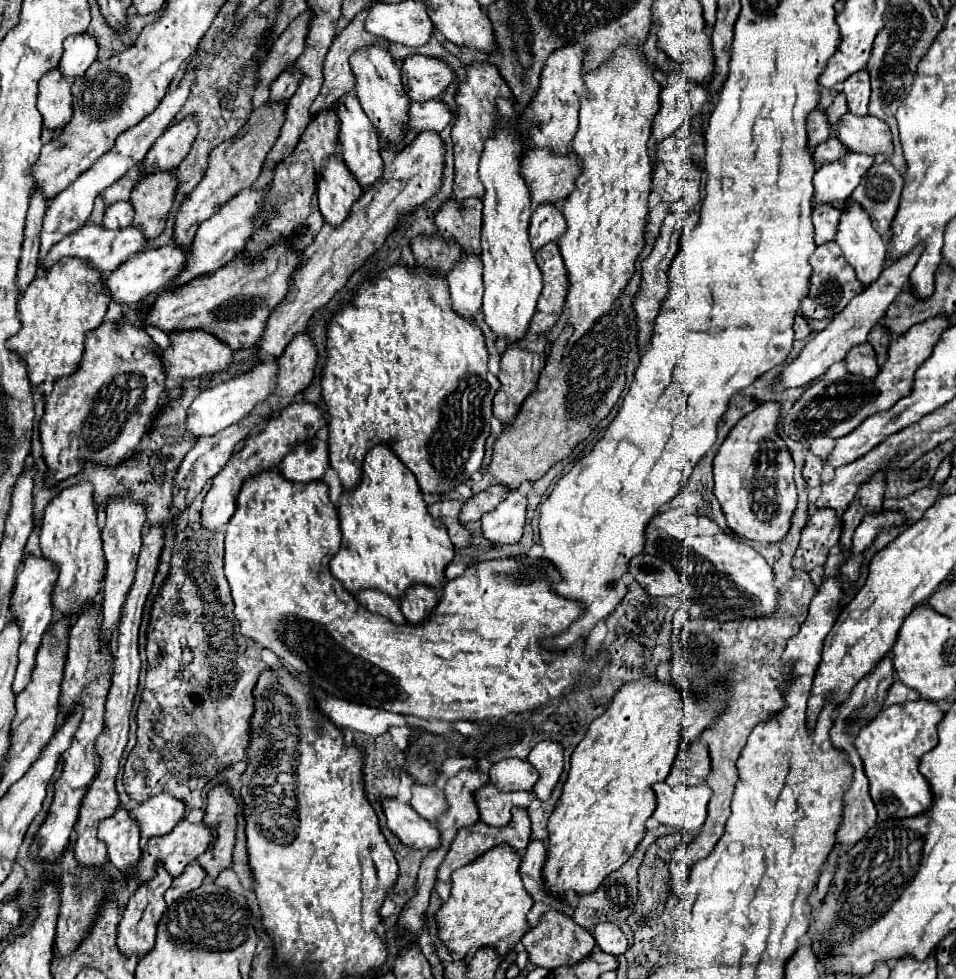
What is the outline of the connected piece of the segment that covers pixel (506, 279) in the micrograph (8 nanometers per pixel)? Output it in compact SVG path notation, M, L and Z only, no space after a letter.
M499 129L493 139L487 139L479 163L479 177L485 187L483 197L483 231L481 231L481 261L483 261L483 315L491 331L507 345L523 341L529 333L531 319L537 311L537 299L543 289L543 273L533 257L527 239L531 217L529 191L519 173L523 145L517 133Z

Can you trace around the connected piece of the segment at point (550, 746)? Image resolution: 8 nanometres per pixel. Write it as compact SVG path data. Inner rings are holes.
M541 741L533 747L527 759L539 771L539 781L533 787L533 793L539 801L547 801L563 773L563 747L555 741Z

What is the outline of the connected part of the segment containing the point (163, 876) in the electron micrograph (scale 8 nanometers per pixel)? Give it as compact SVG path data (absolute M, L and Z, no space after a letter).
M159 867L155 879L151 879L149 883L143 883L131 895L131 899L129 899L125 911L123 911L123 917L119 921L119 927L117 927L117 947L119 947L121 955L125 955L125 957L131 957L131 955L143 957L155 947L157 925L159 925L159 921L163 917L163 911L165 911L163 895L171 887L171 881L173 881L173 877L167 871L161 871L161 867Z

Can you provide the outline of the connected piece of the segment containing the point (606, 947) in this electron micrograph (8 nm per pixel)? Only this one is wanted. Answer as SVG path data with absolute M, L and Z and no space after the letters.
M601 923L595 927L595 941L599 945L601 951L607 951L611 955L623 955L629 947L627 937L623 935L623 931L613 925L613 923Z

